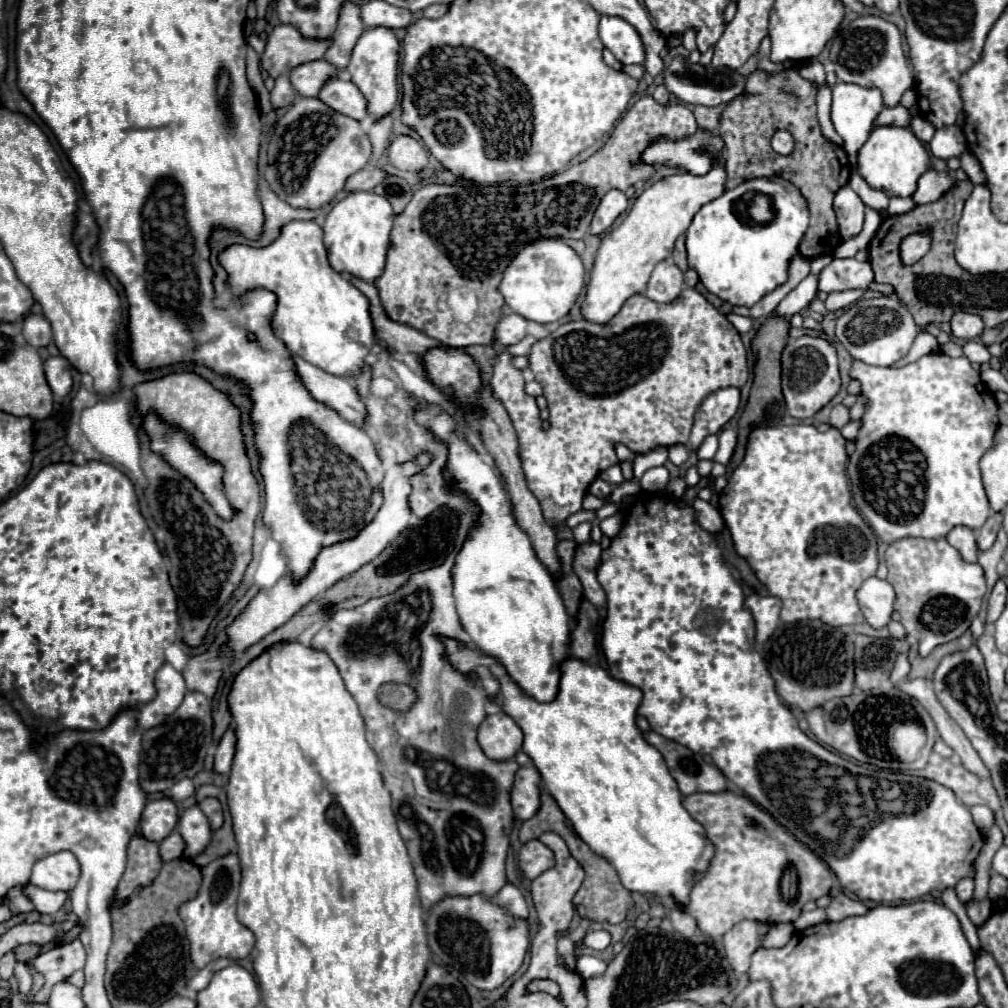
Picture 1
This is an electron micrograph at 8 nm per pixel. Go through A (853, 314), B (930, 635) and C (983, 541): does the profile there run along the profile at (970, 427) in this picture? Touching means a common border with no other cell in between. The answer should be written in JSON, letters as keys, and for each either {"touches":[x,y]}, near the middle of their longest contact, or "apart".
{"A":{"touches":[874,365]},"B":{"touches":[915,536]},"C":{"touches":[984,522]}}

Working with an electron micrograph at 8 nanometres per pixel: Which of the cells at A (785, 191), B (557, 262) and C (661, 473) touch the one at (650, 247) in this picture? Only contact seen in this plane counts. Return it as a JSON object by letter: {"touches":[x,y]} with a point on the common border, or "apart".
{"A":{"touches":[701,207]},"B":{"touches":[585,284]},"C":"apart"}

